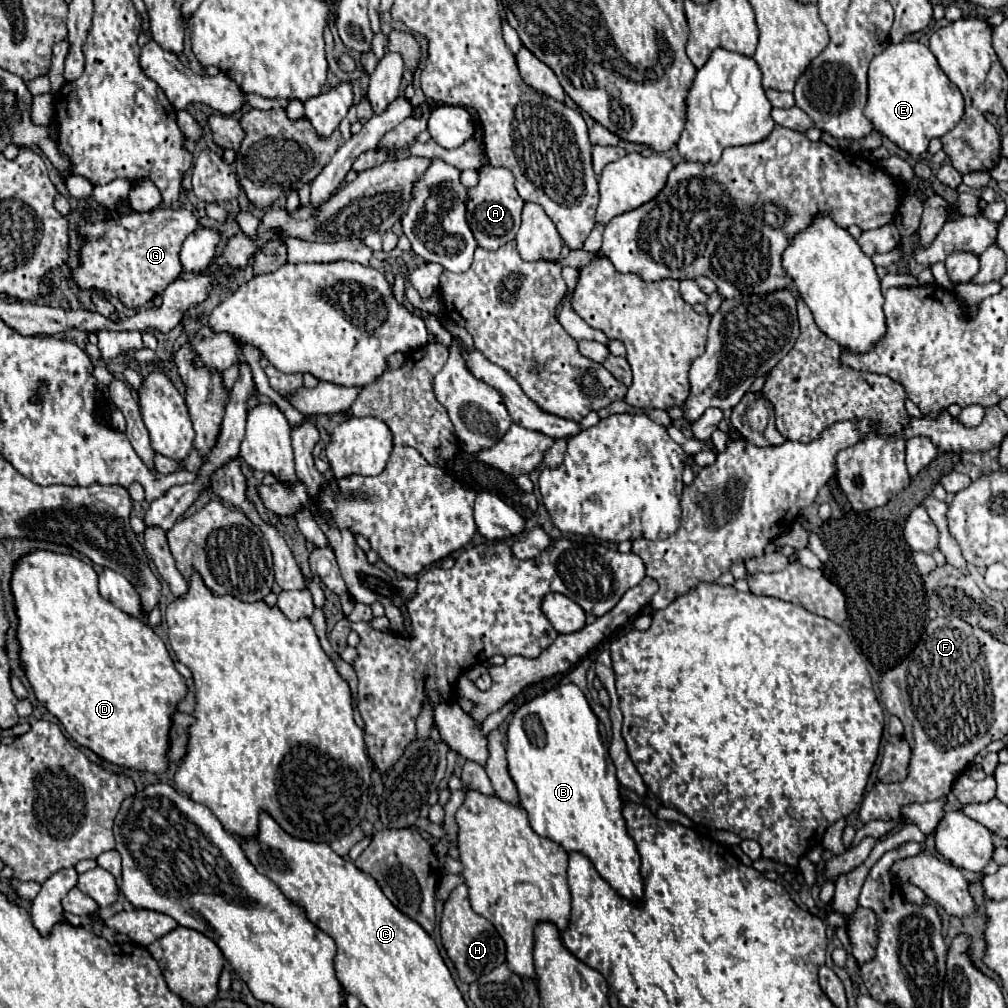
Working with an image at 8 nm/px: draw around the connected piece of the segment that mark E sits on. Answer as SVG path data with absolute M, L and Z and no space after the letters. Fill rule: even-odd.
M902 41L898 45L888 45L880 55L870 61L868 69L868 103L864 107L864 115L872 121L874 129L896 143L900 149L918 157L928 149L930 139L942 137L950 129L958 125L964 113L964 99L958 87L948 79L948 75L940 69L932 51L918 41Z

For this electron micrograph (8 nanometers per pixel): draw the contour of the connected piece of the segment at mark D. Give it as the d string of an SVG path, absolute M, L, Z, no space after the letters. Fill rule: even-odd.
M32 551L28 555L24 555L12 575L12 593L16 599L16 615L18 615L18 639L20 639L20 659L24 663L26 669L26 677L36 693L36 699L54 715L58 717L58 721L64 725L64 729L68 731L68 735L82 747L92 749L100 759L118 765L118 767L126 767L132 771L150 771L150 773L164 773L170 765L170 761L166 761L166 745L170 745L170 721L174 719L174 709L176 705L186 697L188 693L188 685L186 679L176 671L174 661L166 649L166 645L162 643L162 639L144 623L138 621L130 615L126 615L124 611L120 611L118 607L114 607L110 601L102 599L98 593L98 575L92 569L92 565L80 561L78 557L72 555L56 555L50 551Z

